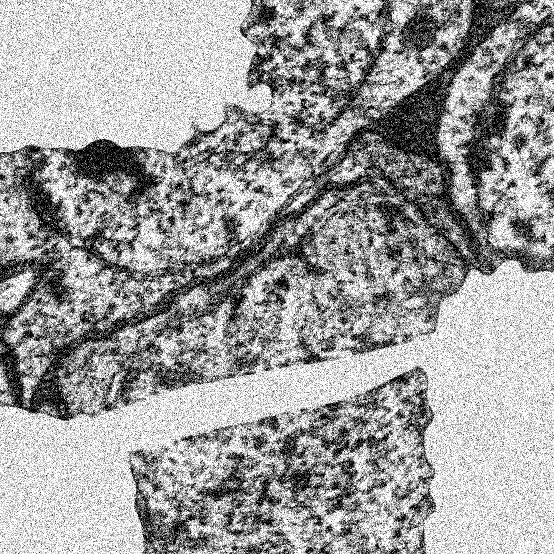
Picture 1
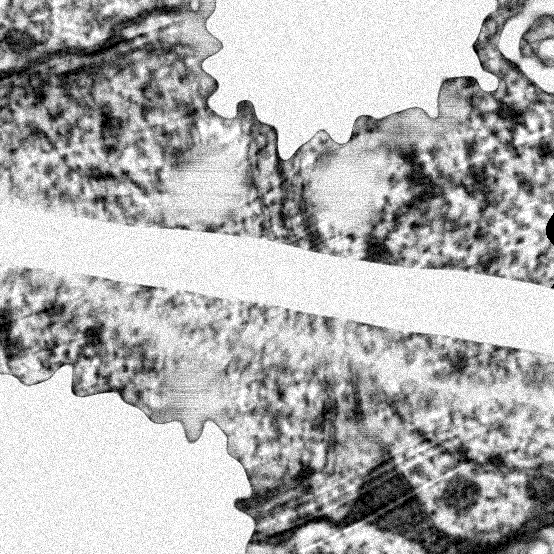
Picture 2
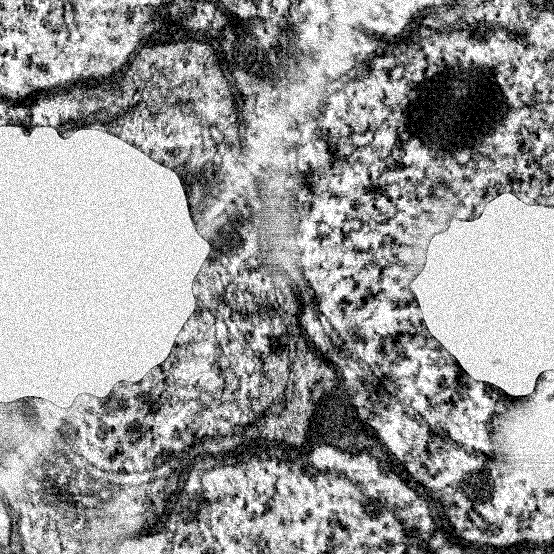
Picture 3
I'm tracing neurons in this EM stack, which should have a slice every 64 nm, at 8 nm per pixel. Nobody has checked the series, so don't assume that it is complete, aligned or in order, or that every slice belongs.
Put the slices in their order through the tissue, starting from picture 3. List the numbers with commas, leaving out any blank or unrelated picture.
3, 1, 2

